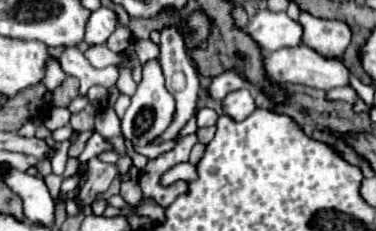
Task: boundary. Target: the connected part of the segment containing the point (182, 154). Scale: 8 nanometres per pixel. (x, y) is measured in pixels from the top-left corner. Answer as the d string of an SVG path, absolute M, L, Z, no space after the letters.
M196 134L186 136L172 150L166 150L160 156L148 160L148 164L140 170L140 178L138 178L138 184L140 184L142 192L144 192L144 198L154 200L158 206L162 206L166 210L168 204L172 204L172 200L176 200L176 196L188 192L188 182L178 180L178 182L174 182L170 186L164 186L162 176L170 168L174 168L176 164L188 162L190 150L192 150L192 146L196 142L198 142Z

